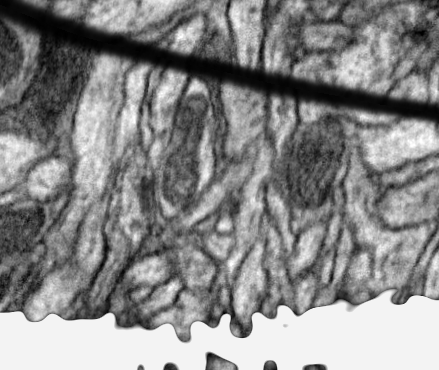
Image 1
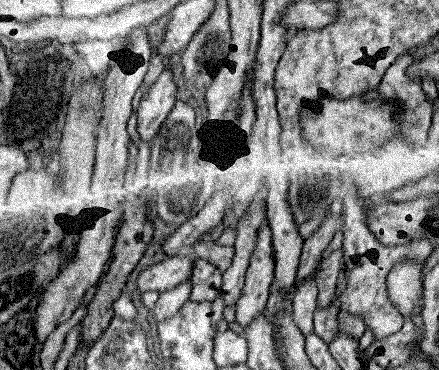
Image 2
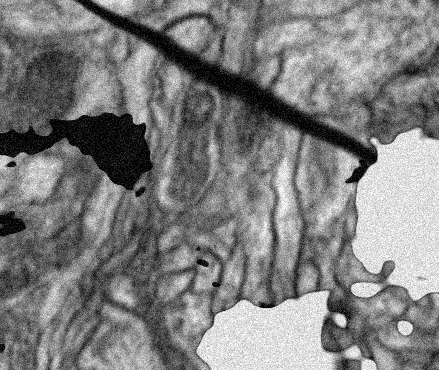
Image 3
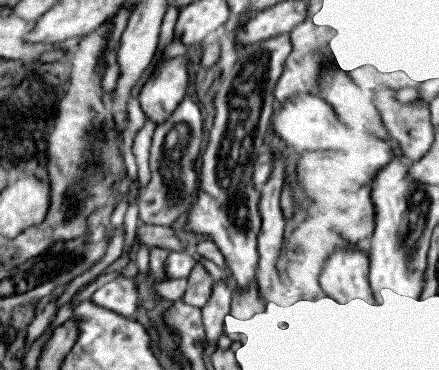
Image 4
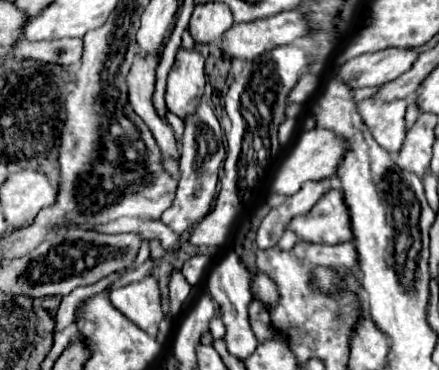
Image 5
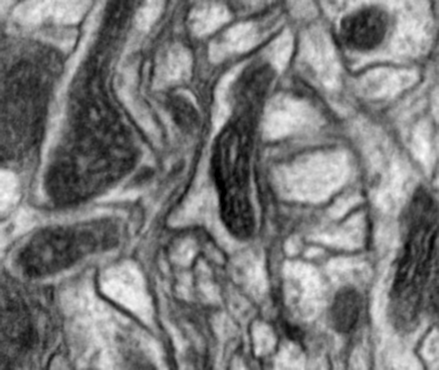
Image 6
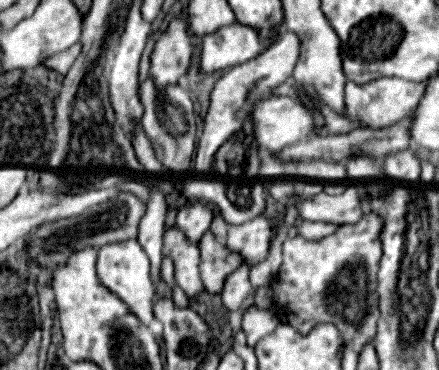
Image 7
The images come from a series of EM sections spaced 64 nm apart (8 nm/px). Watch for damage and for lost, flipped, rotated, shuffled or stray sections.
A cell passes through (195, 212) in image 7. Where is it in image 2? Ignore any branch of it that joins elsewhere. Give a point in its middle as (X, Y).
(171, 272)

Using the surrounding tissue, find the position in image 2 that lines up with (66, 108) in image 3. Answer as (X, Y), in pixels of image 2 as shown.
(50, 122)

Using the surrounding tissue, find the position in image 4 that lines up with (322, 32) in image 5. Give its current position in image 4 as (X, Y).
(300, 19)

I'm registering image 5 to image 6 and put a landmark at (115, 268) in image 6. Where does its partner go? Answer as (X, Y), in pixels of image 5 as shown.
(131, 278)

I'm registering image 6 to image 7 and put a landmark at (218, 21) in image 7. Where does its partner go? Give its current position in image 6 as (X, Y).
(219, 21)

